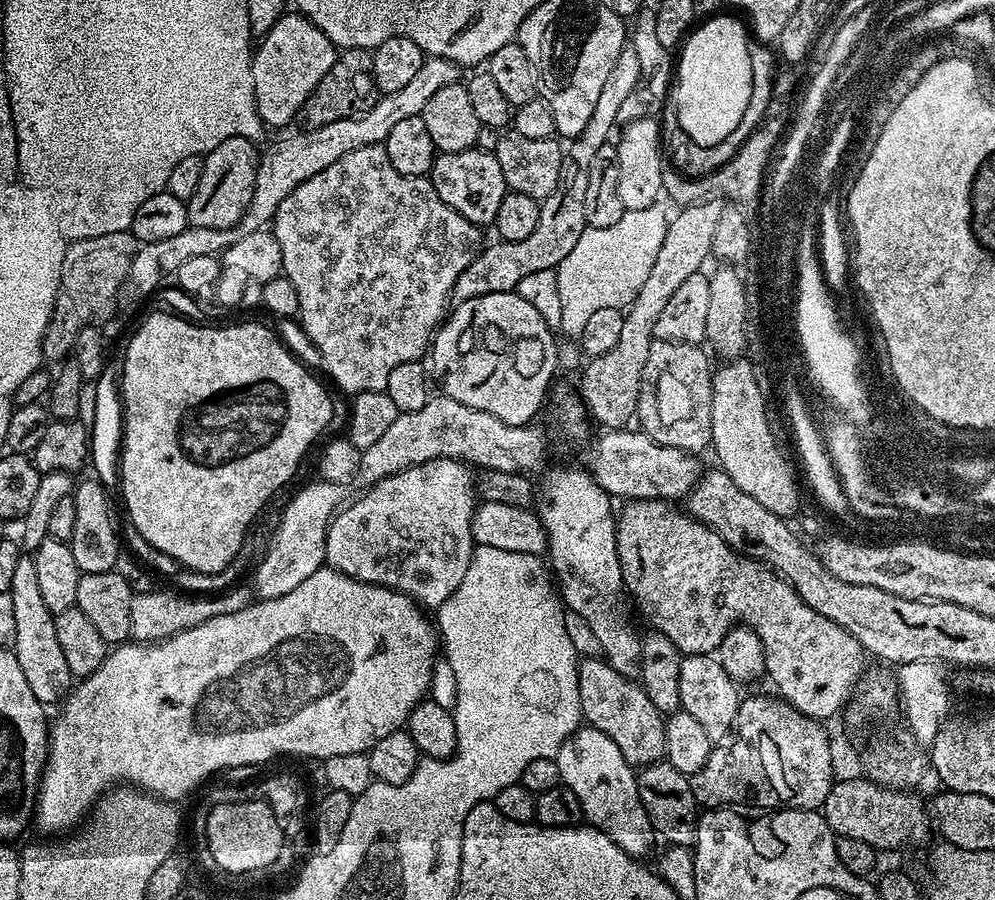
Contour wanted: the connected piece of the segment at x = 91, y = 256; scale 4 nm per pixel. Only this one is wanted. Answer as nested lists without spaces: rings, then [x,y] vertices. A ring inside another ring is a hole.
[[[131,231],[102,234],[102,238],[73,240],[65,247],[54,310],[42,338],[42,357],[45,361],[63,361],[73,351],[75,339],[83,328],[99,325],[100,320],[108,320],[115,314],[116,299],[120,296],[120,288],[122,292],[125,287],[137,247]]]

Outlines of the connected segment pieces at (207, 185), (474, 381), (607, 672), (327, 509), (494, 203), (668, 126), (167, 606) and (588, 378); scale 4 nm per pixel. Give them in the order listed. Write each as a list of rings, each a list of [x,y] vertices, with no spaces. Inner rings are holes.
[[[228,138],[204,156],[202,176],[197,190],[187,203],[188,222],[191,226],[210,226],[222,230],[234,226],[242,218],[256,185],[258,148],[246,138]]]
[[[518,292],[486,294],[455,305],[441,323],[430,344],[431,371],[440,383],[439,391],[462,402],[474,410],[494,414],[510,426],[531,424],[544,404],[544,395],[552,384],[556,372],[556,340],[553,329],[548,328],[541,314]]]
[[[599,655],[590,656],[579,661],[578,670],[578,694],[580,695],[581,717],[591,727],[602,730],[618,750],[622,750],[622,758],[632,765],[633,769],[645,768],[648,764],[658,764],[665,759],[666,730],[664,729],[665,717],[656,709],[654,702],[646,698],[646,690],[641,688],[639,683],[631,676],[624,676],[614,666],[610,666],[607,660]]]
[[[319,478],[313,480],[313,484],[298,489],[280,512],[276,533],[269,538],[268,549],[256,568],[256,592],[260,600],[273,600],[282,598],[282,594],[290,594],[290,590],[296,589],[301,582],[306,582],[310,574],[325,567],[328,523],[349,499],[348,488]]]
[[[478,147],[441,152],[432,164],[430,179],[434,190],[438,190],[438,198],[442,198],[446,206],[458,210],[462,218],[477,226],[495,225],[498,205],[508,191],[508,183],[506,178],[502,178],[502,166],[498,166],[495,152],[483,152]]]
[[[764,60],[764,82],[754,82],[753,90],[750,93],[750,102],[746,106],[746,114],[742,114],[742,122],[738,122],[738,126],[734,126],[734,131],[714,146],[698,146],[698,142],[694,142],[688,137],[686,130],[682,130],[676,117],[675,107],[665,107],[662,113],[662,144],[666,149],[667,159],[679,172],[684,173],[689,178],[701,178],[723,169],[736,151],[750,138],[752,132],[761,125],[769,111],[768,103],[772,100],[773,88],[774,60]]]
[[[155,590],[150,593],[133,595],[130,602],[130,626],[132,627],[131,639],[136,642],[159,642],[183,632],[185,628],[193,628],[218,614],[237,612],[245,608],[250,602],[250,596],[237,590],[228,590],[223,594],[205,598],[200,594],[181,594],[179,591],[162,592]]]
[[[693,202],[687,206],[681,207],[680,212],[674,215],[668,221],[666,238],[662,238],[662,246],[658,250],[658,258],[654,258],[654,266],[650,266],[650,274],[646,274],[646,282],[642,290],[627,305],[624,312],[624,321],[622,322],[622,331],[618,334],[618,342],[611,350],[606,350],[606,354],[593,356],[587,361],[588,365],[584,368],[584,373],[580,376],[579,399],[582,401],[587,415],[592,416],[601,424],[604,430],[620,430],[625,427],[624,424],[632,415],[637,415],[642,393],[640,388],[644,384],[644,371],[646,370],[646,358],[650,354],[650,346],[656,339],[656,324],[666,310],[670,298],[682,286],[686,278],[701,271],[705,267],[706,261],[710,256],[712,231],[716,226],[717,207],[707,207],[703,202]]]

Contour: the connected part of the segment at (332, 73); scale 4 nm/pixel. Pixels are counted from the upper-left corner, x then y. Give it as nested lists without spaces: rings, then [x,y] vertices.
[[[346,48],[337,55],[336,61],[326,76],[318,82],[313,92],[306,98],[298,117],[298,124],[303,131],[318,130],[329,122],[338,122],[338,118],[358,116],[370,110],[378,98],[372,52],[367,48]]]

